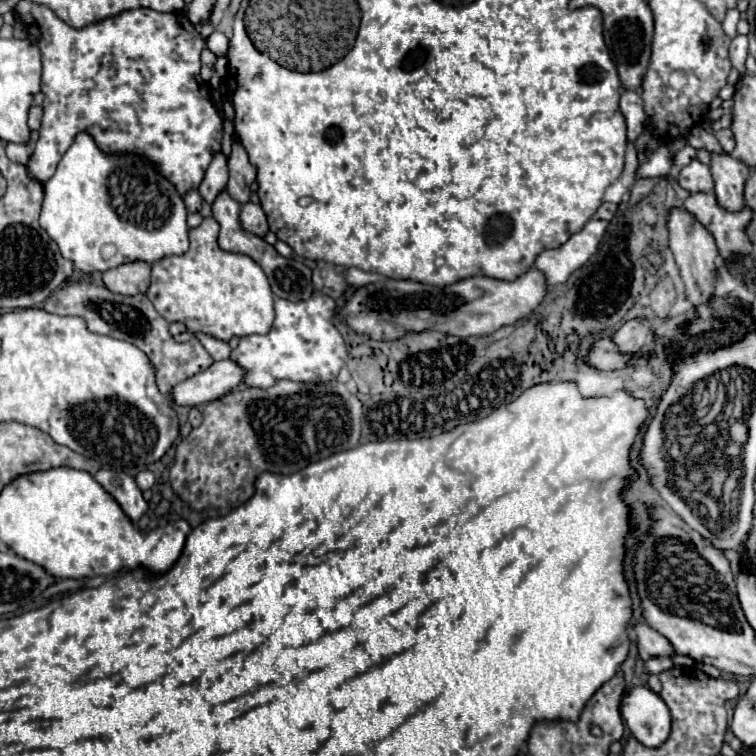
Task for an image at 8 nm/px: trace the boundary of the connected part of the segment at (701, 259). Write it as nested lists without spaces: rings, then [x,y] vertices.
[[[672,208],[670,216],[668,216],[668,248],[672,250],[676,264],[680,268],[682,280],[686,284],[686,296],[698,306],[698,304],[706,304],[712,292],[714,282],[718,280],[718,266],[716,266],[716,258],[718,258],[718,248],[714,242],[714,236],[710,234],[710,230],[706,226],[702,226],[696,216],[692,216],[688,210],[684,208]]]

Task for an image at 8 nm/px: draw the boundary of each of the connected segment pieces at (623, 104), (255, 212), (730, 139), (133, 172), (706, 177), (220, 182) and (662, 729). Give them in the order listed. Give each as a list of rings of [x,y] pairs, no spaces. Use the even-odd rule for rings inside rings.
[[[624,90],[620,96],[620,110],[628,124],[628,140],[634,142],[638,134],[644,130],[644,118],[646,118],[640,94],[634,90]]]
[[[246,202],[240,212],[240,224],[246,232],[252,232],[256,236],[264,236],[268,232],[268,220],[260,204]]]
[[[718,130],[718,132],[714,132],[714,136],[716,136],[716,140],[720,142],[720,146],[726,152],[732,152],[734,150],[734,136],[732,136],[730,130]]]
[[[78,132],[74,144],[66,150],[64,158],[60,160],[56,174],[44,184],[44,206],[40,214],[40,226],[58,244],[60,254],[72,260],[74,266],[82,272],[104,272],[132,260],[144,260],[152,264],[164,256],[184,254],[188,250],[186,208],[176,186],[160,174],[154,162],[140,154],[102,152],[88,132]],[[108,184],[114,186],[114,192],[110,192]],[[104,244],[114,244],[118,248],[114,258],[102,258],[100,248]]]
[[[692,160],[688,166],[682,168],[678,176],[678,184],[686,188],[688,192],[712,192],[714,190],[710,168],[702,164],[700,160]]]
[[[216,152],[198,192],[208,204],[212,204],[212,200],[218,196],[218,192],[222,192],[226,188],[226,182],[228,182],[228,158],[222,152]]]
[[[630,688],[624,694],[620,710],[632,736],[640,744],[648,748],[660,748],[670,736],[668,706],[650,688]]]

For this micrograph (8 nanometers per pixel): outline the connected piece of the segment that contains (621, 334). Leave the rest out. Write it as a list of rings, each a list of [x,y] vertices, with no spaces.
[[[636,320],[622,324],[622,328],[618,328],[612,336],[612,342],[618,346],[622,354],[638,354],[644,340],[646,340],[646,326],[638,324]]]

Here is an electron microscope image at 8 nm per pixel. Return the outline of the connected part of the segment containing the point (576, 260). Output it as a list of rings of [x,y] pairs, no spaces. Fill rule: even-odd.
[[[590,220],[558,250],[544,250],[542,254],[538,254],[538,258],[534,260],[534,268],[538,268],[546,276],[546,286],[566,282],[568,276],[578,270],[592,256],[592,252],[596,252],[606,228],[608,222]]]

